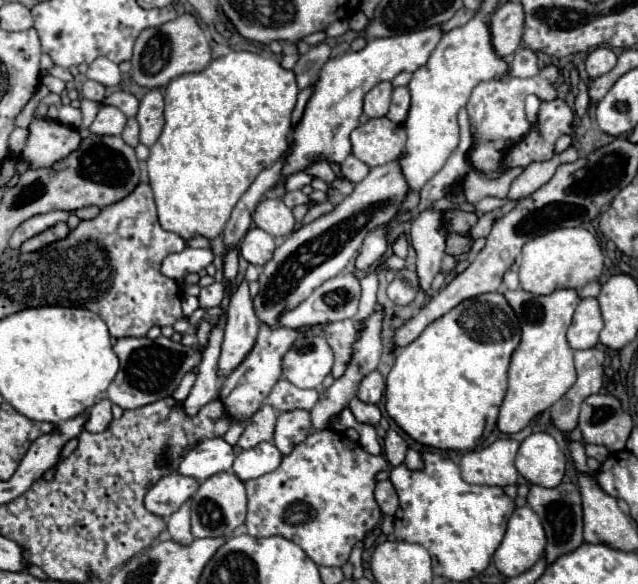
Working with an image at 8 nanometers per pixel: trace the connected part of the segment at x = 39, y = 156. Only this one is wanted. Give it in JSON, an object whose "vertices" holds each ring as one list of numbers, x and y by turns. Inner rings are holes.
{"vertices":[[33,120,29,132,31,136,23,148,23,160,27,160,31,168,53,166,57,160,77,150,81,142,81,136,71,126,53,120]]}

